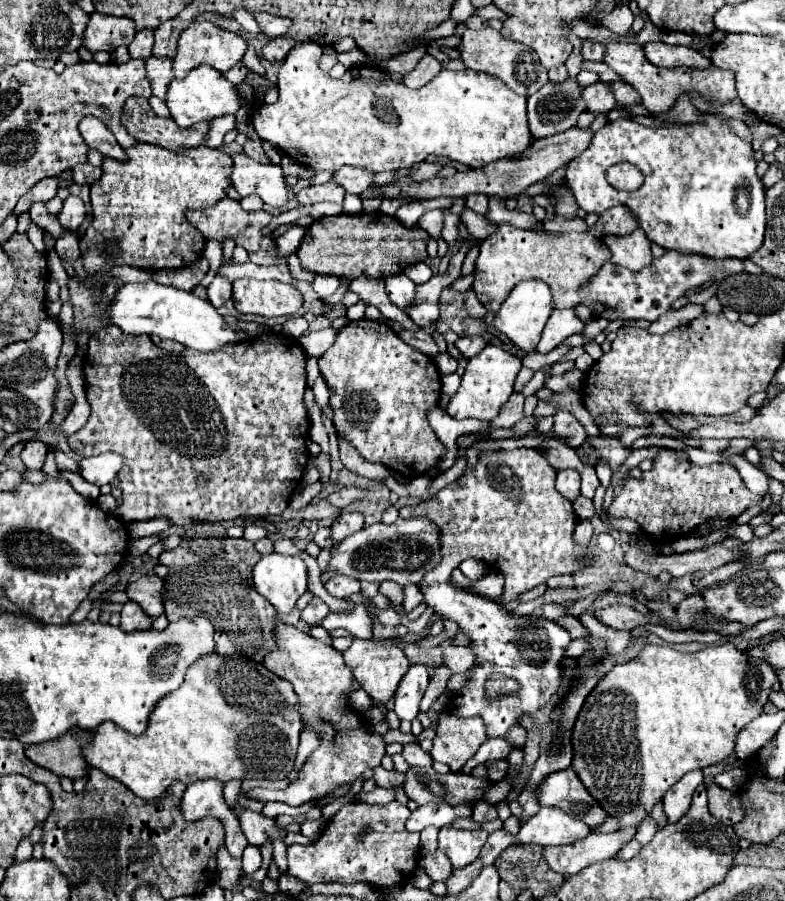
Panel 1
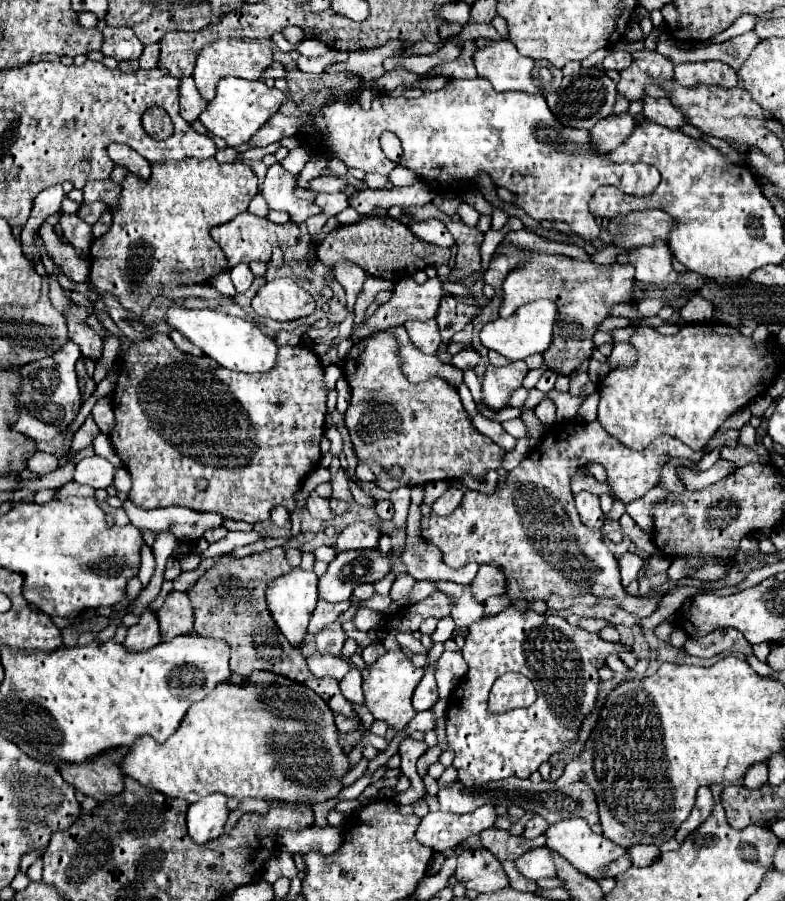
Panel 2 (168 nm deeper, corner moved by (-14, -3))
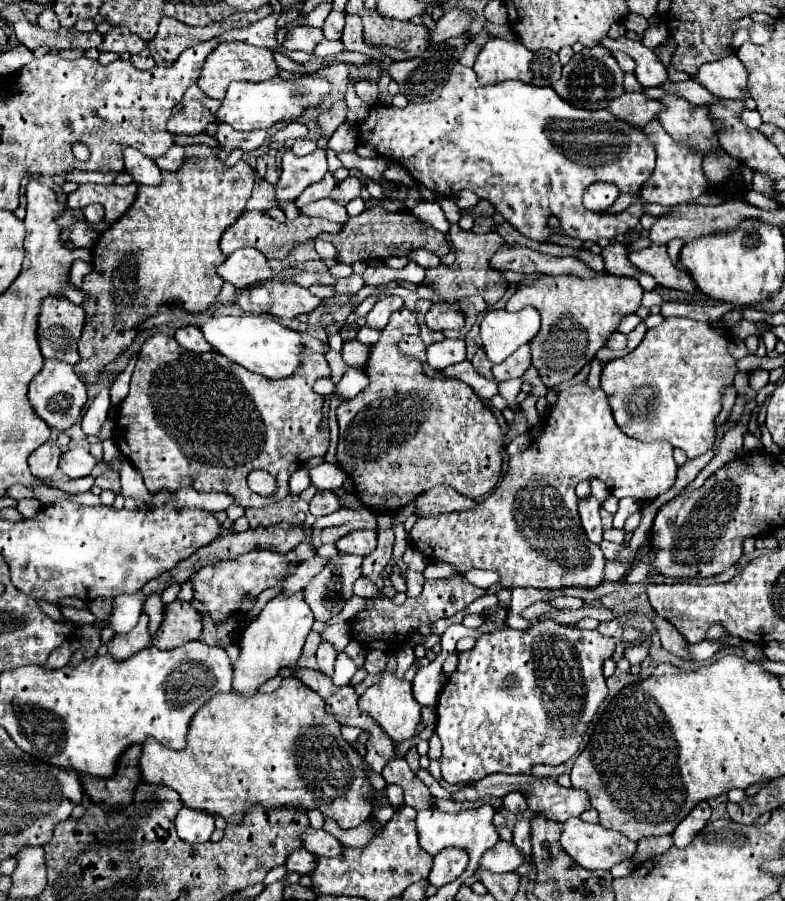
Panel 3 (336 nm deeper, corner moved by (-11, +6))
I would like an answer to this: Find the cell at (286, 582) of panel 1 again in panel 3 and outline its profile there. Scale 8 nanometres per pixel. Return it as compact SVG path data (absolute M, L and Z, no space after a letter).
M303 591L291 597L273 597L265 605L261 615L251 621L251 625L241 635L239 657L233 665L233 691L241 693L243 697L251 697L265 681L273 679L281 669L293 667L301 655L305 637L309 635L313 621L313 613L303 601Z

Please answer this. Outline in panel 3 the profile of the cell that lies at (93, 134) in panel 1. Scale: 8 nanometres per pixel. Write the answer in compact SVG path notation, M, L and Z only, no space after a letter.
M127 147L123 157L125 157L125 171L133 177L137 185L161 183L161 169L155 165L155 161L151 161L149 157L143 157L143 153L139 153L133 147Z

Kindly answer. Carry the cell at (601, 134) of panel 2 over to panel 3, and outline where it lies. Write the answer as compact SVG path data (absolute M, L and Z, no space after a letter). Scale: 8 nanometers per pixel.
M623 93L621 97L609 103L609 111L615 117L621 117L631 125L641 127L645 127L647 121L653 121L663 109L665 105L661 101L649 99L645 93Z

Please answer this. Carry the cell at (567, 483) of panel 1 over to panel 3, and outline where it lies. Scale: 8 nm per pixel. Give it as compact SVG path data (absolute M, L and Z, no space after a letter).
M591 497L587 501L579 501L579 515L581 515L583 529L585 529L587 537L591 539L591 543L597 543L597 545L603 541L603 527L601 527L599 507L601 507L601 503L595 497Z

